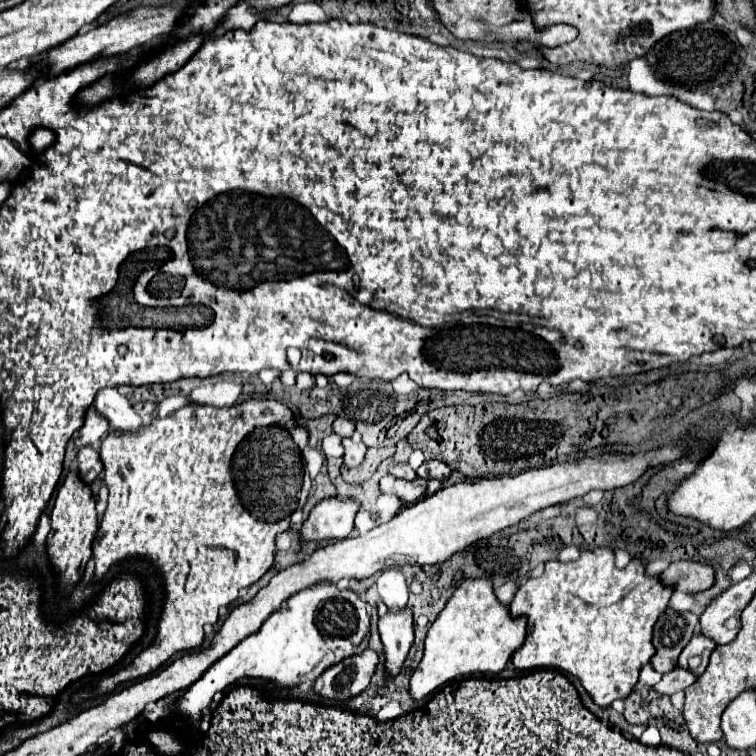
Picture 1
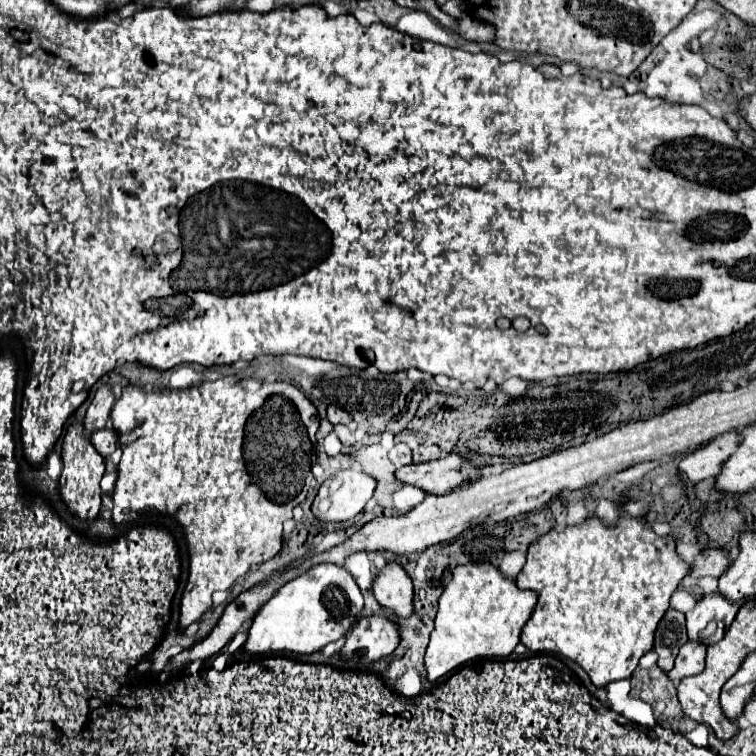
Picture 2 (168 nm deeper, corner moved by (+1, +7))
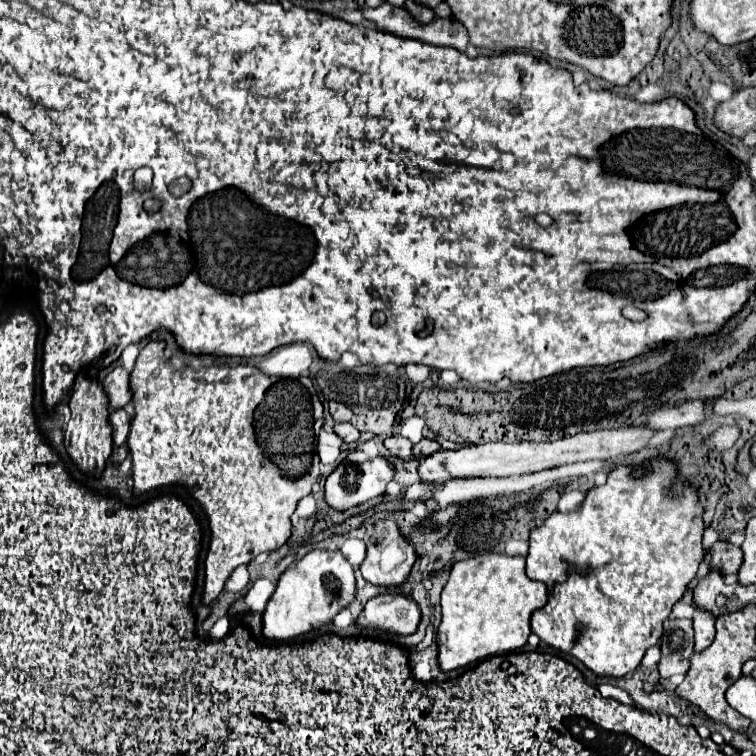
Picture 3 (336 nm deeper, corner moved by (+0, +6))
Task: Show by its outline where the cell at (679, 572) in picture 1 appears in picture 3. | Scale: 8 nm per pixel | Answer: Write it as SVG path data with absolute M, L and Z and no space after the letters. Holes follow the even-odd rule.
M716 542L710 548L710 568L720 570L722 576L736 574L742 564L742 550L730 542Z

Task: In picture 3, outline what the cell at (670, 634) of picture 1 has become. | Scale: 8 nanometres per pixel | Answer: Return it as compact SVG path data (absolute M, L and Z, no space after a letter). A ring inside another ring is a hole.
M666 620L664 634L658 642L662 658L658 662L660 676L670 678L674 674L686 674L690 656L694 654L694 630L692 620Z

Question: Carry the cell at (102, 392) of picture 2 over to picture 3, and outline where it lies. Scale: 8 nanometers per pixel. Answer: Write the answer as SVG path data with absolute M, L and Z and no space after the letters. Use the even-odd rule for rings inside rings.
M118 366L104 378L104 392L108 396L108 408L110 412L124 408L130 402L130 388L128 388L128 372Z

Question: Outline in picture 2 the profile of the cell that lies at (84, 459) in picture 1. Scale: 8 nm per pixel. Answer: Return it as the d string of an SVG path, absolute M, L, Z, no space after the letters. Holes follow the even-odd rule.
M99 429L99 431L91 433L91 441L93 441L95 449L103 457L109 457L117 449L117 433L115 433L115 429Z

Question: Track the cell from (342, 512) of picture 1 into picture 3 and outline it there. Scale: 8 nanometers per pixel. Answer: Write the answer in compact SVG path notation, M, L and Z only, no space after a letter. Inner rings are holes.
M352 452L348 454L342 464L326 478L326 492L324 500L334 510L348 510L354 506L360 506L368 500L374 500L384 494L386 484L392 480L392 464L384 456L366 456L364 452Z

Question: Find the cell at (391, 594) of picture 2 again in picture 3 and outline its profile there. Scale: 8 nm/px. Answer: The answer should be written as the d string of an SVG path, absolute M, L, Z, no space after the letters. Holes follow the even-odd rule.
M378 520L374 524L374 528L370 530L368 554L360 568L364 580L368 580L370 584L376 584L376 586L382 586L382 588L400 588L408 580L414 562L416 562L414 548L400 536L396 524L392 520Z

